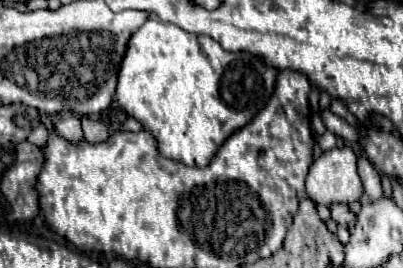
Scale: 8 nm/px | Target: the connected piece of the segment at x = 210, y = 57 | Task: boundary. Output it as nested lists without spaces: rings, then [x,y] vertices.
[[[150,17],[128,41],[124,59],[118,69],[118,83],[112,97],[114,109],[122,109],[134,117],[156,139],[162,157],[182,161],[186,165],[206,165],[214,151],[238,127],[244,127],[264,107],[274,91],[278,71],[266,67],[262,59],[250,53],[228,53],[212,37],[188,33],[178,25],[162,23]]]

